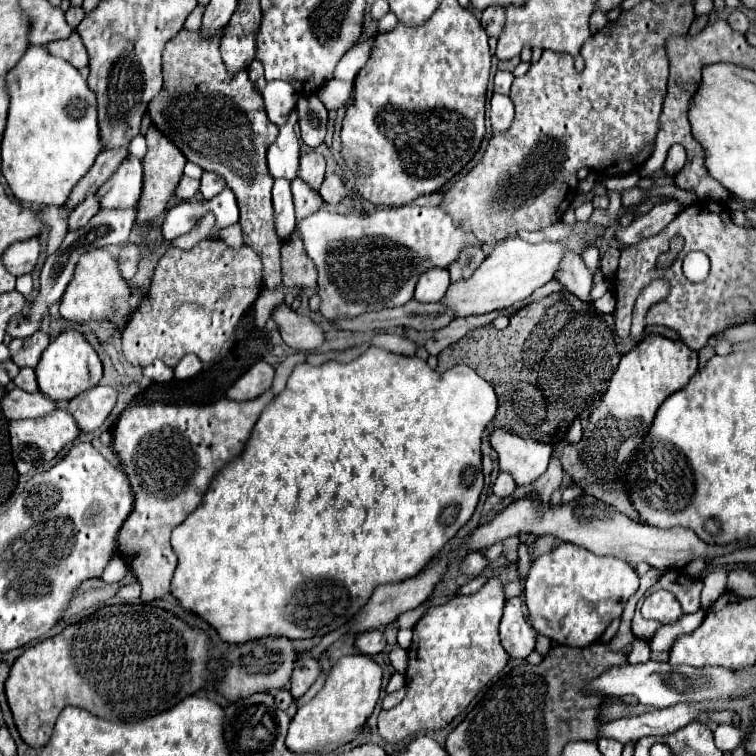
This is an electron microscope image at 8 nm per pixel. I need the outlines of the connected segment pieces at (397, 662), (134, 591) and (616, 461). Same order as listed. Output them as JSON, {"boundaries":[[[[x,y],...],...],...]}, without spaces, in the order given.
{"boundaries":[[[[392,649],[392,653],[390,653],[390,663],[392,663],[392,667],[398,671],[398,673],[406,673],[406,667],[408,667],[408,653],[404,651],[404,649]]],[[[136,581],[122,585],[116,593],[116,597],[123,603],[140,603],[140,585]]],[[[662,335],[644,337],[632,351],[622,355],[620,365],[614,371],[604,397],[600,399],[600,407],[590,415],[590,423],[588,423],[588,427],[586,427],[586,431],[582,435],[582,441],[572,445],[572,447],[570,445],[562,447],[562,451],[554,449],[552,455],[558,457],[560,463],[562,463],[562,469],[566,469],[572,475],[572,479],[582,485],[584,493],[594,495],[596,499],[616,507],[620,513],[628,515],[630,519],[640,521],[636,509],[628,503],[628,495],[626,495],[626,465],[630,463],[630,455],[634,453],[634,449],[642,443],[644,435],[648,433],[650,423],[652,423],[658,407],[662,405],[662,401],[668,395],[672,395],[674,391],[682,389],[696,371],[698,371],[698,353],[688,349],[686,343],[670,341],[670,339],[662,337]]]]}

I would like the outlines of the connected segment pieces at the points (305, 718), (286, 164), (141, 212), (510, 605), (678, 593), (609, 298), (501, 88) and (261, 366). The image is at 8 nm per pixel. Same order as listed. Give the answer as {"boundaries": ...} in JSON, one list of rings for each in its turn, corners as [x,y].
{"boundaries":[[[[346,655],[342,657],[332,671],[326,677],[324,687],[316,693],[314,699],[310,699],[306,705],[302,705],[294,719],[290,721],[290,729],[288,729],[288,737],[286,737],[286,747],[294,753],[330,753],[350,741],[356,739],[356,735],[362,731],[366,719],[372,715],[378,697],[382,691],[382,667],[378,663],[374,663],[370,657],[366,655]]],[[[296,108],[290,113],[290,119],[284,127],[280,127],[278,139],[268,147],[268,169],[274,179],[296,179],[300,169],[300,145],[294,131],[298,121]]],[[[154,125],[146,131],[146,145],[148,145],[148,151],[142,159],[144,187],[142,187],[142,195],[138,201],[138,223],[152,221],[158,215],[166,213],[168,201],[174,195],[174,187],[178,185],[182,177],[182,169],[186,165],[186,157],[182,155],[182,151],[178,151],[178,147],[174,147],[174,143],[170,143],[170,139],[166,139]]],[[[518,597],[506,599],[504,615],[500,621],[500,639],[508,655],[514,659],[526,659],[534,651],[534,631],[522,615],[522,601]]],[[[666,571],[658,583],[648,591],[658,591],[658,589],[666,589],[670,593],[674,593],[674,597],[680,601],[684,613],[694,613],[700,609],[700,591],[702,591],[702,581],[694,581],[688,579],[682,571]]],[[[608,291],[604,297],[600,297],[598,301],[594,301],[594,307],[596,307],[600,313],[612,313],[612,311],[614,311],[614,303],[616,303],[616,299],[614,299],[614,295]]],[[[498,71],[496,77],[494,77],[494,91],[508,95],[512,81],[514,81],[514,75],[512,75],[512,73],[508,73],[508,71]]],[[[260,359],[226,391],[226,395],[228,399],[234,401],[256,399],[272,385],[272,379],[274,379],[274,367],[264,359]]]]}

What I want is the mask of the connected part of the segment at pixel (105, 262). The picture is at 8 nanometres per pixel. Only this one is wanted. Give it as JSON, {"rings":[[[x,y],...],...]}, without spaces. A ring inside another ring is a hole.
{"rings":[[[90,249],[84,253],[74,269],[72,281],[66,287],[66,293],[60,301],[60,315],[68,321],[104,321],[110,319],[116,325],[122,325],[128,318],[128,297],[130,290],[122,279],[116,259],[104,249]]]}

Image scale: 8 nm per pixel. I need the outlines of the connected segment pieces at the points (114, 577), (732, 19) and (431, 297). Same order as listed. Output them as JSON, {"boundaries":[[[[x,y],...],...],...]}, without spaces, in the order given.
{"boundaries":[[[[116,555],[114,559],[110,559],[110,563],[106,565],[106,571],[102,571],[100,579],[106,583],[120,583],[126,575],[126,563]]],[[[734,11],[730,17],[728,17],[728,23],[734,31],[740,31],[740,33],[746,33],[748,31],[748,17],[742,13],[742,11]]],[[[432,267],[430,271],[424,271],[424,273],[422,273],[422,279],[418,279],[414,299],[416,299],[416,301],[422,301],[422,303],[440,301],[440,299],[444,297],[444,293],[446,293],[448,285],[450,285],[448,269]]]]}

